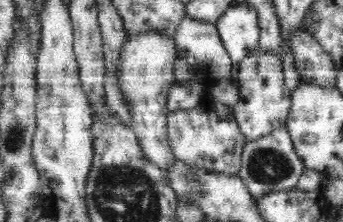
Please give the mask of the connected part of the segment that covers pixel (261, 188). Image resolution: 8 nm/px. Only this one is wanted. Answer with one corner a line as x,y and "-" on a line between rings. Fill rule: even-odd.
284,127
273,130
271,134
267,134
267,137
259,138
259,141
246,142
241,154
241,170
238,176
243,179
251,196
257,199
269,192
297,188
299,176
305,172
305,168
305,164
296,153
289,131

